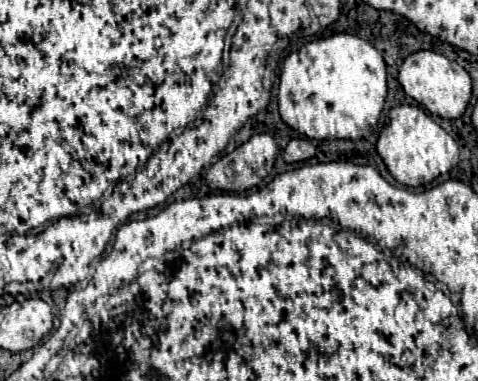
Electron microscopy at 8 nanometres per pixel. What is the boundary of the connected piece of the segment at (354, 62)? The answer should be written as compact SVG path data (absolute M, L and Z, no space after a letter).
M332 34L304 44L282 62L278 108L284 124L312 140L360 140L374 132L386 100L386 62L366 40Z

